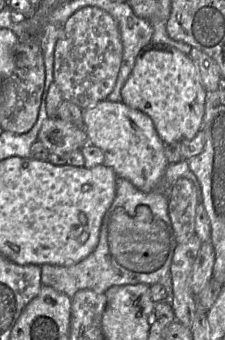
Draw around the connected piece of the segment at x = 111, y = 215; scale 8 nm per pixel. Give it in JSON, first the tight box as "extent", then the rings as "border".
{"extent":[41,160,202,306],"border":[[[187,160],[169,163],[161,184],[150,192],[143,192],[130,181],[118,177],[116,195],[104,214],[96,248],[85,259],[73,265],[41,265],[41,284],[50,286],[71,298],[77,291],[83,289],[105,293],[112,286],[135,284],[151,286],[160,283],[168,292],[168,297],[164,301],[172,306],[170,265],[178,243],[168,214],[168,201],[170,189],[179,178],[187,178],[193,182],[198,203],[202,202],[200,183]]]}

